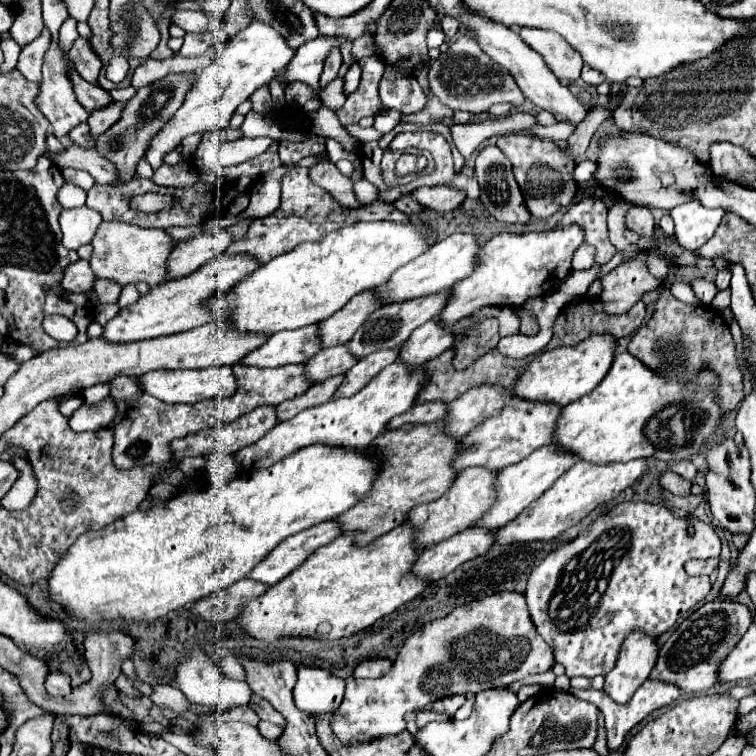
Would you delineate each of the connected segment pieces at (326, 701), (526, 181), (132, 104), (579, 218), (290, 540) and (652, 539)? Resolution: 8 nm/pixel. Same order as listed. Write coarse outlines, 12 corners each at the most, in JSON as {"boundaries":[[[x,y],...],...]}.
{"boundaries":[[[298,667],[294,701],[322,715],[340,707],[346,683],[326,669]],[[508,133],[526,207],[538,219],[572,203],[574,165],[548,139]],[[194,73],[138,89],[96,149],[130,181],[148,137],[180,109]],[[586,197],[572,203],[556,227],[578,225],[604,265],[616,249],[608,239],[606,205]],[[324,521],[286,537],[248,577],[274,585],[340,535]],[[624,501],[524,593],[568,677],[668,631],[710,591],[714,529]]]}

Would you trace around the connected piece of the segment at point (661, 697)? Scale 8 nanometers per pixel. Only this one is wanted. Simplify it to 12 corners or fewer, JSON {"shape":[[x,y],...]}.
{"shape":[[646,679],[626,705],[604,691],[570,689],[606,721],[610,751],[634,725],[680,699],[680,689]]}

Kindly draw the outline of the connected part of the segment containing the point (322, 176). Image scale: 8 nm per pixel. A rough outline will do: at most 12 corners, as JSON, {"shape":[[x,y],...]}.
{"shape":[[332,161],[310,169],[316,185],[342,207],[358,209],[354,183]]}

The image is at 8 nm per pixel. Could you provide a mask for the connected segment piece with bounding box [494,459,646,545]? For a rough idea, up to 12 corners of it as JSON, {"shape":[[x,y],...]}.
{"shape":[[578,461],[494,545],[556,539],[644,471]]}

